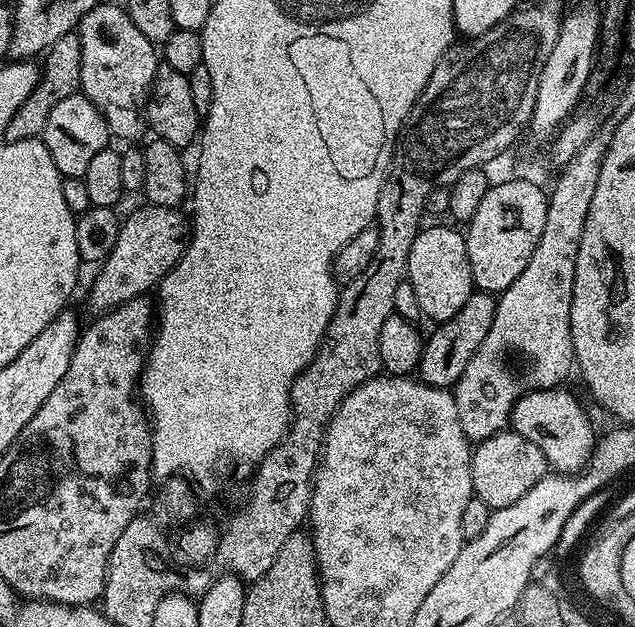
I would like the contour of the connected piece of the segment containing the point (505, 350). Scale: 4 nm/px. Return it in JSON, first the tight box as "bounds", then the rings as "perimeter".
{"bounds":[454,124,613,443],"perimeter":[[[601,124],[595,135],[590,139],[590,143],[586,143],[586,147],[582,147],[582,151],[578,151],[578,155],[574,155],[574,159],[570,159],[570,163],[566,163],[559,170],[560,173],[553,183],[552,189],[548,193],[548,210],[546,211],[546,227],[542,231],[542,239],[538,239],[538,247],[534,247],[534,251],[530,255],[530,259],[526,263],[526,271],[522,271],[522,275],[518,275],[518,279],[514,279],[514,283],[510,283],[510,287],[504,293],[499,294],[496,302],[496,310],[494,311],[494,323],[490,323],[490,332],[486,335],[486,339],[482,339],[482,347],[478,347],[478,351],[474,351],[474,356],[470,359],[470,363],[466,363],[466,371],[462,371],[462,375],[458,379],[458,383],[454,387],[454,396],[458,403],[458,420],[462,422],[462,431],[468,436],[469,442],[479,443],[490,439],[490,435],[498,435],[505,432],[509,428],[509,417],[512,413],[515,403],[521,396],[529,390],[536,389],[555,389],[565,384],[571,373],[577,368],[576,356],[574,355],[574,339],[570,335],[570,303],[574,295],[574,267],[576,266],[576,256],[578,255],[578,247],[582,243],[582,227],[586,227],[586,214],[590,211],[590,202],[594,200],[594,191],[598,187],[598,175],[600,168],[604,162],[604,156],[608,150],[608,139],[612,136],[613,126],[611,124]]]}

